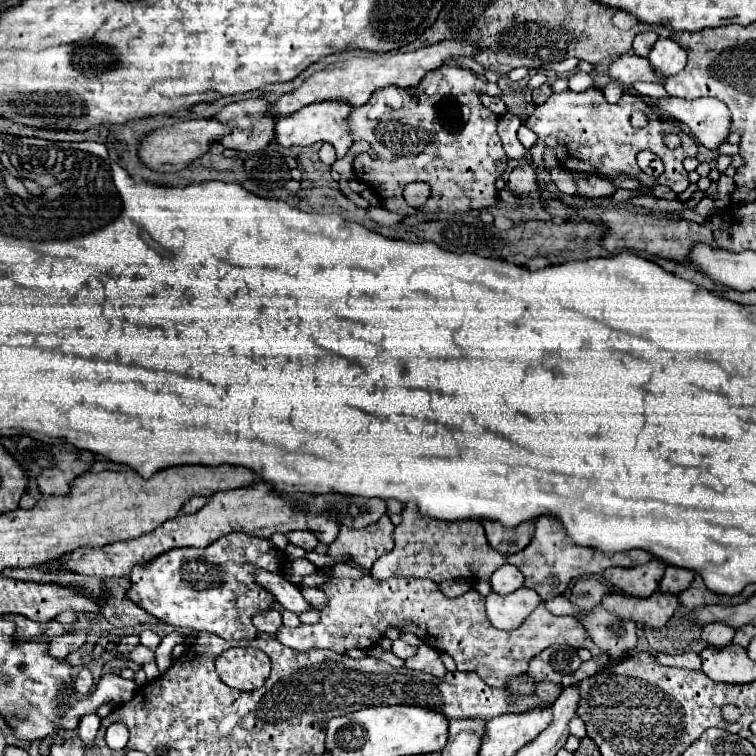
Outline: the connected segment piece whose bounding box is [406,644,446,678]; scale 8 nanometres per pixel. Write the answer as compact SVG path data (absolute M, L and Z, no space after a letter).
M420 644L420 646L418 646L416 656L408 658L408 660L406 660L406 666L412 668L412 670L428 672L428 674L438 676L438 678L442 678L442 676L446 674L446 668L444 668L444 664L442 664L442 660L440 660L440 654L438 654L434 648L426 646L426 644Z

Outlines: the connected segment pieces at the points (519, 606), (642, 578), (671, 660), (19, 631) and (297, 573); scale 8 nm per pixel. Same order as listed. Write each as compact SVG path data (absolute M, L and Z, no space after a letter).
M520 588L506 596L490 592L486 596L486 612L498 630L512 630L518 628L540 602L540 596L530 588Z
M650 560L648 564L634 566L634 568L608 568L604 578L622 592L638 598L646 598L658 590L658 584L664 576L666 562Z
M654 654L654 658L662 666L678 666L678 668L690 668L690 670L700 670L700 666L702 666L702 660L698 654L682 654L682 656Z
M8 616L8 618L16 622L16 634L14 634L16 641L29 641L46 632L46 624L42 624L42 622L32 622L24 616Z
M298 558L292 562L292 582L298 584L304 576L316 572L316 566L312 562L308 562L306 558Z

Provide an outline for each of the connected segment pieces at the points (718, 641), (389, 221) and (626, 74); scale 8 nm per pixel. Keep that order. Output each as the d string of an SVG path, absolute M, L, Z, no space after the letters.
M720 622L706 624L704 630L702 630L702 638L708 644L714 644L714 646L726 646L726 644L730 644L732 636L734 636L734 628L728 626L728 624L720 624Z
M380 206L370 208L368 212L370 212L372 220L378 222L378 224L382 224L382 226L394 226L394 224L398 224L398 222L404 220L402 214L394 214L394 212L390 212L390 210L386 210L386 208L380 208Z
M636 54L620 56L610 66L610 78L622 86L632 86L638 80L656 82L656 84L664 84L666 80L666 76L660 76L660 72L656 72L652 64L648 64L648 58L640 58Z

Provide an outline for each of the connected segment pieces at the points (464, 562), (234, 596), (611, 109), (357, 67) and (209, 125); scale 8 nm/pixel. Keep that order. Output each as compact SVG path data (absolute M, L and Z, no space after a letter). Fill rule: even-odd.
M408 504L402 512L404 522L394 530L394 550L378 558L370 570L376 580L388 580L390 576L428 578L436 584L442 580L478 580L490 578L494 570L508 564L508 556L490 548L484 528L478 520L444 522L428 516L420 516L416 504Z
M234 532L208 548L176 548L160 554L148 566L136 566L130 574L132 588L128 590L128 598L160 622L210 632L224 640L254 640L260 630L252 624L252 618L270 610L274 600L252 580L252 568L284 574L286 564L286 554L270 538Z
M590 88L586 92L566 90L566 92L560 92L560 94L552 94L544 104L538 104L534 108L534 112L526 118L524 124L530 130L534 130L538 140L530 148L532 162L518 166L510 174L508 186L516 194L534 192L534 190L540 188L536 168L544 168L544 150L546 148L552 148L552 152L554 152L554 156L556 156L556 160L562 168L566 168L570 172L576 172L576 174L600 174L600 176L608 176L608 178L614 178L618 174L626 174L626 176L636 178L642 186L662 184L662 186L672 188L676 194L682 194L690 186L688 172L684 170L682 162L684 162L684 158L692 158L692 156L698 154L696 140L690 138L688 134L684 134L680 124L676 124L674 120L662 118L640 96L624 94L618 104L608 104L598 88ZM634 110L644 110L648 114L650 122L648 122L646 128L632 128L630 114ZM662 132L676 132L678 136L682 136L682 144L676 150L670 150L664 144ZM640 150L650 150L650 152L658 154L662 158L664 166L666 166L664 174L660 174L658 178L650 178L648 174L644 174L636 164L636 154Z
M442 40L438 44L414 50L414 52L404 52L404 54L394 54L394 56L354 56L348 62L336 62L330 64L328 68L316 72L314 76L310 76L300 90L290 92L280 96L278 102L272 104L272 112L278 116L290 116L294 112L298 112L302 106L308 106L312 102L322 102L322 100L338 100L344 98L354 106L362 106L370 100L370 96L384 86L402 86L402 88L416 88L416 84L420 84L420 80L440 68L446 62L452 62L456 58L474 58L478 54L478 46L470 44L470 42L462 42L462 40Z
M184 120L174 126L158 128L150 136L146 136L140 144L140 158L144 164L156 172L178 172L186 168L196 158L210 152L210 148L230 132L230 128L218 120Z

